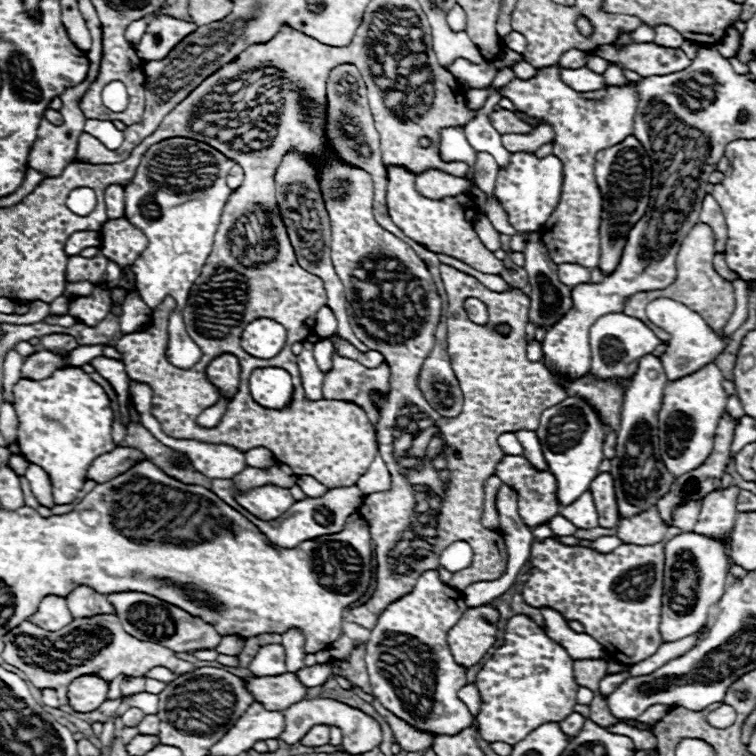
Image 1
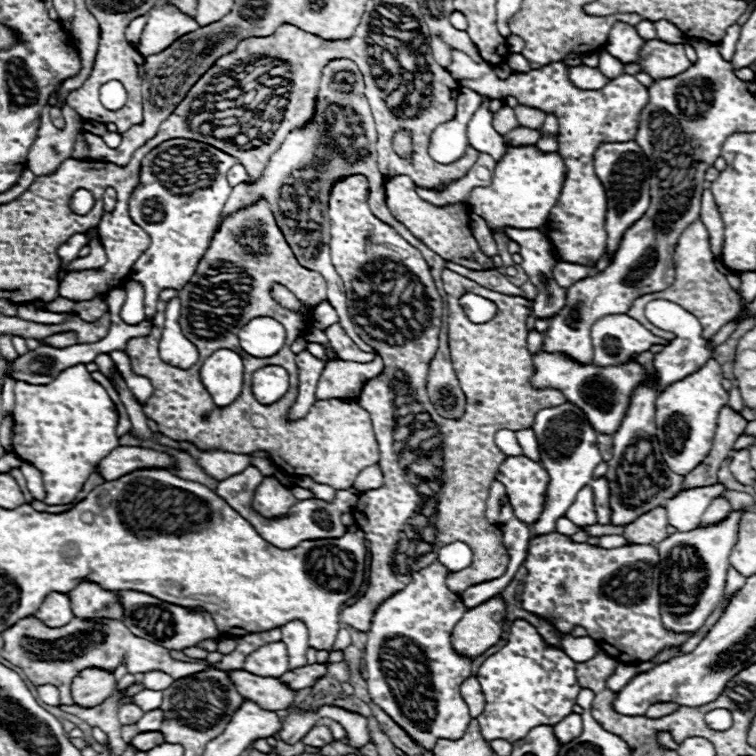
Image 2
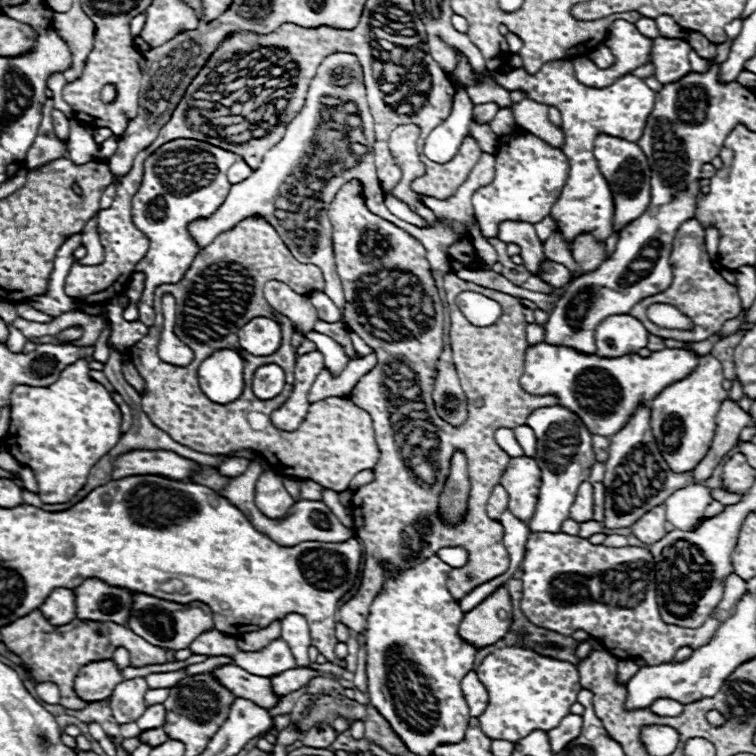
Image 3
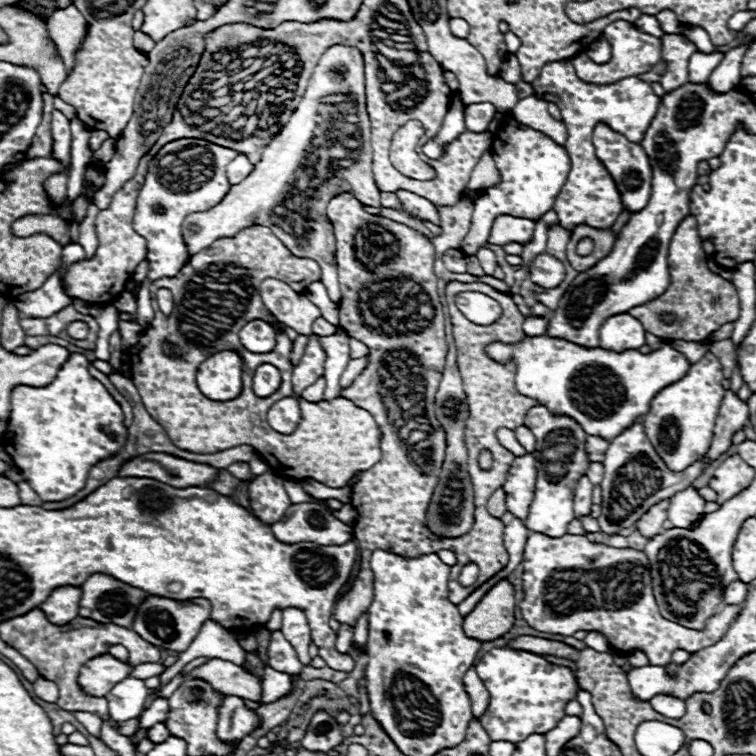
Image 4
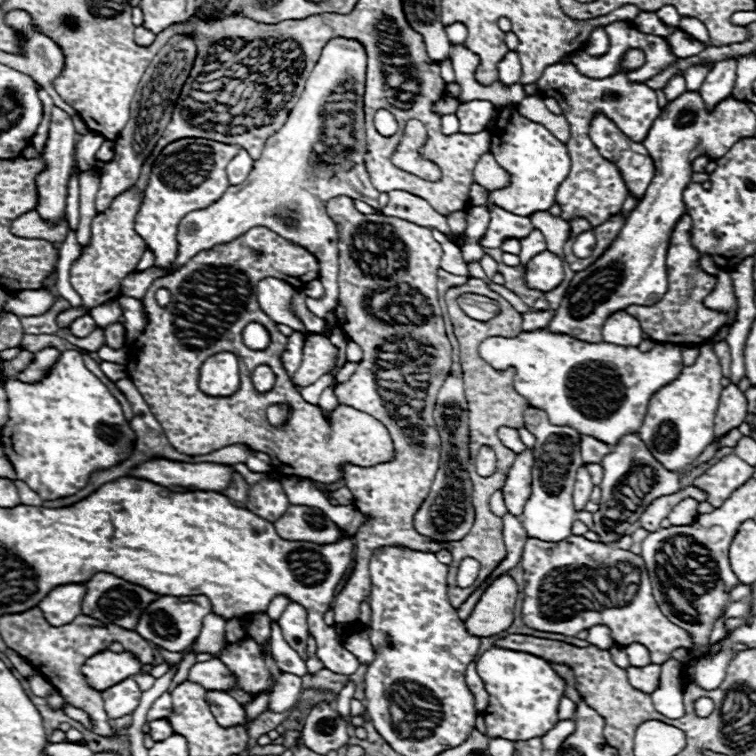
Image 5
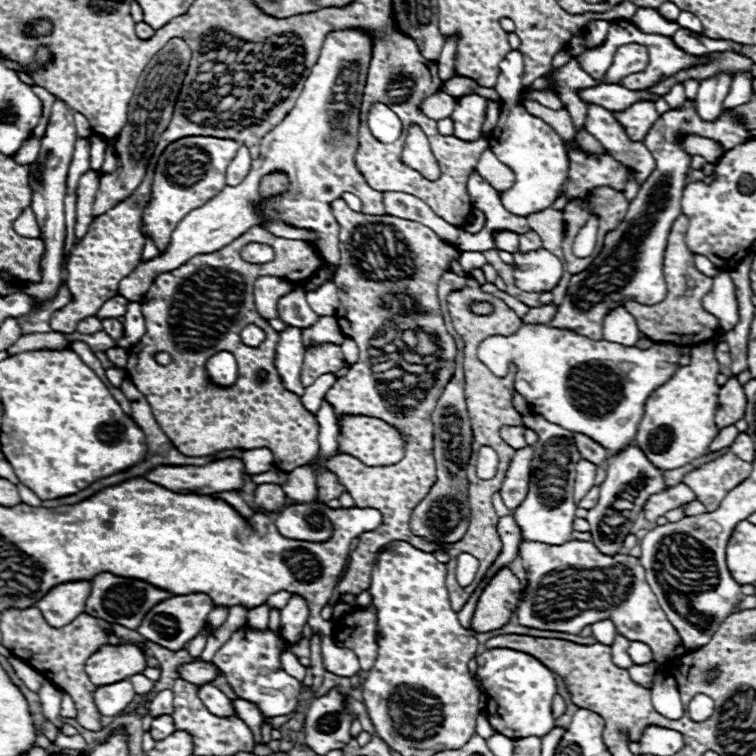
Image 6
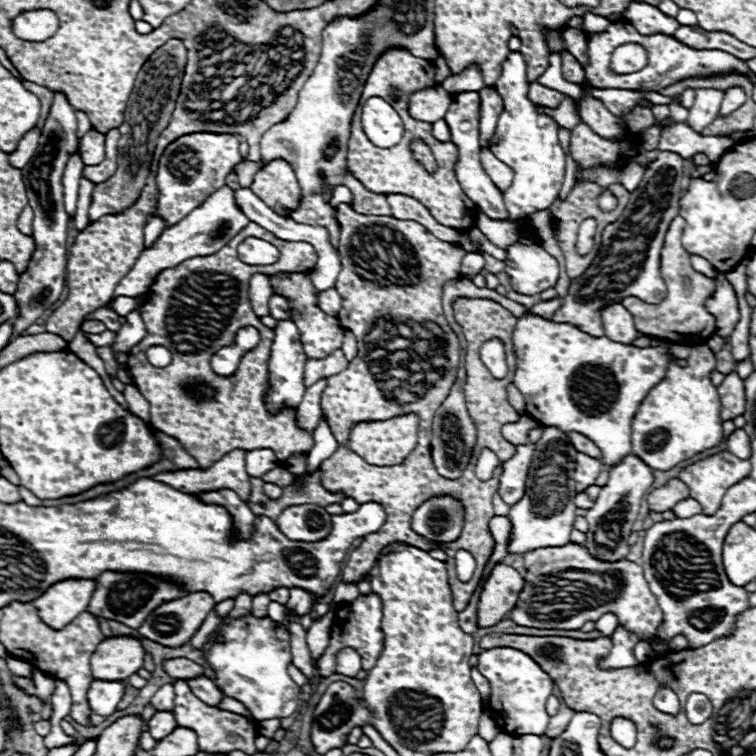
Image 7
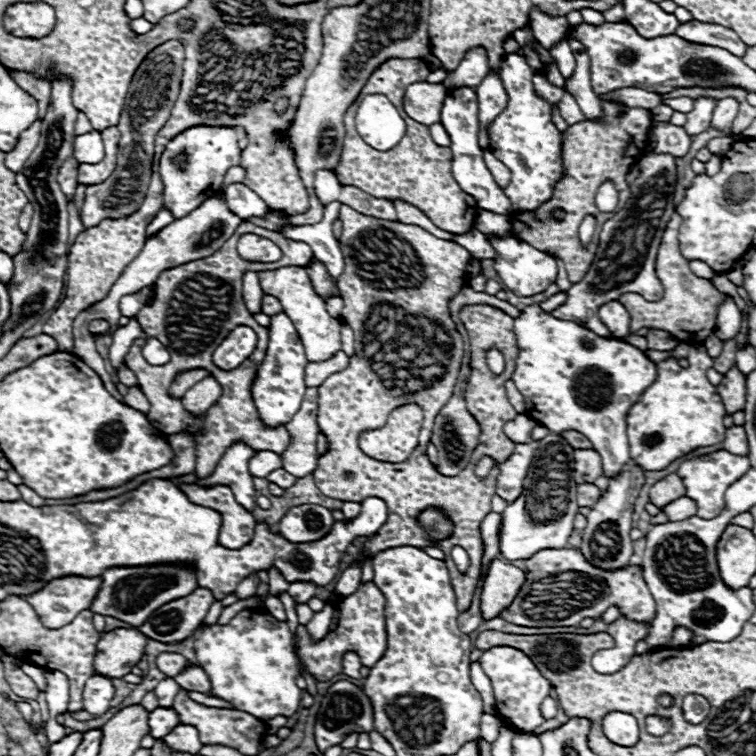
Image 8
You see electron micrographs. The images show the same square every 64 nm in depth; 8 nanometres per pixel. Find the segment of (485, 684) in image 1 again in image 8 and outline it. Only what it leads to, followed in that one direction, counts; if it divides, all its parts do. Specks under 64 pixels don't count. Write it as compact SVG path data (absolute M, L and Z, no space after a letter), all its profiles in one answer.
M494 646L480 656L480 666L492 682L498 714L510 718L514 722L514 726L518 726L522 730L536 730L544 722L544 718L540 716L540 704L550 694L552 686L538 672L534 662L524 652L520 652L512 646Z

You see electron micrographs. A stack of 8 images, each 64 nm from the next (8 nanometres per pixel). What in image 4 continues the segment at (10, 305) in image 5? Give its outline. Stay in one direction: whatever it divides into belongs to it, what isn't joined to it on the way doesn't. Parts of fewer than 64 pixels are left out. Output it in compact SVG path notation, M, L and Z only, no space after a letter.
M54 272L46 284L34 292L26 292L24 300L14 302L18 312L24 316L52 316L60 308L72 304L72 300L62 292L58 272Z

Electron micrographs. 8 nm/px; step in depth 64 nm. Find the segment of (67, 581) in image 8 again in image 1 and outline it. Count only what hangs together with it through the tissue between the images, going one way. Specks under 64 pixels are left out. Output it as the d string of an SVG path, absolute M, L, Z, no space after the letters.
M46 596L40 602L36 614L30 616L30 622L38 624L40 628L50 630L50 632L64 628L66 624L72 622L72 614L68 610L66 598L62 598L62 596Z

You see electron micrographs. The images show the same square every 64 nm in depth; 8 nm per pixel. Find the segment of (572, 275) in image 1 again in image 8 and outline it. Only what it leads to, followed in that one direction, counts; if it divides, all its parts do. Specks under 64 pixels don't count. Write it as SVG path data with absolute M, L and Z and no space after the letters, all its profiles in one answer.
M488 236L488 242L496 250L494 258L494 270L502 278L502 284L512 290L516 296L534 296L544 292L552 282L556 282L558 266L552 256L546 256L544 252L536 250L534 246L516 240L516 238L502 238L502 236Z

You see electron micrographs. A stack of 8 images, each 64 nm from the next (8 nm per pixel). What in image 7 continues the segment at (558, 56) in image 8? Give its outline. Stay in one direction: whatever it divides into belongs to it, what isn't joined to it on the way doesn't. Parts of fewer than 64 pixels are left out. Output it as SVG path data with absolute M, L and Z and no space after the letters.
M562 50L562 76L564 76L564 80L574 82L574 84L580 84L586 80L582 66L578 64L578 60L568 50Z

